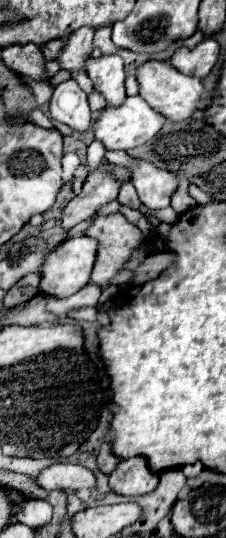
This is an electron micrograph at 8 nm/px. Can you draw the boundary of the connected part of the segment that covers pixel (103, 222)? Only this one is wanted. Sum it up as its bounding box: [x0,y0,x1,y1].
[84,212,144,308]

